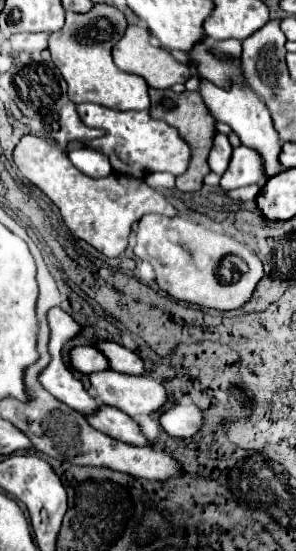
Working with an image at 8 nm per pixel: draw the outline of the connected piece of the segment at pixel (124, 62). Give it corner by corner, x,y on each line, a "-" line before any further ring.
139,25
127,27
127,31
123,33
123,37
115,43
113,61
115,61
115,65
119,69
143,77
147,81
147,85
153,87
153,89
169,89
173,83
185,83
191,77
191,69
187,65
179,63
167,49
151,45
147,29
139,27

